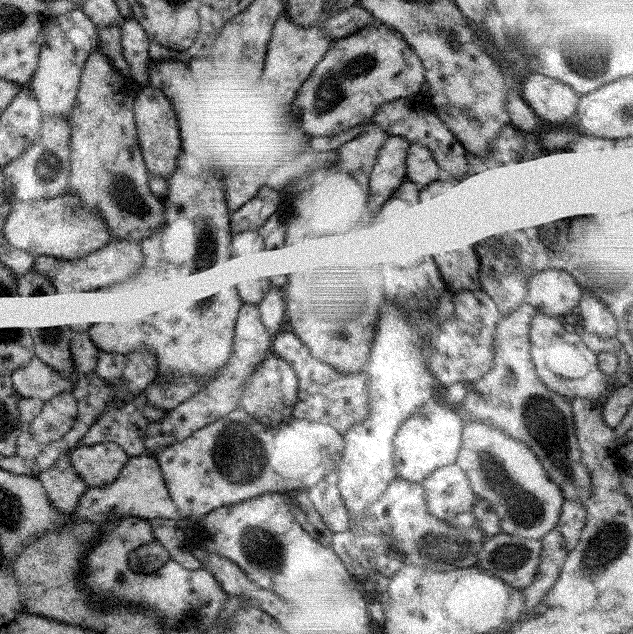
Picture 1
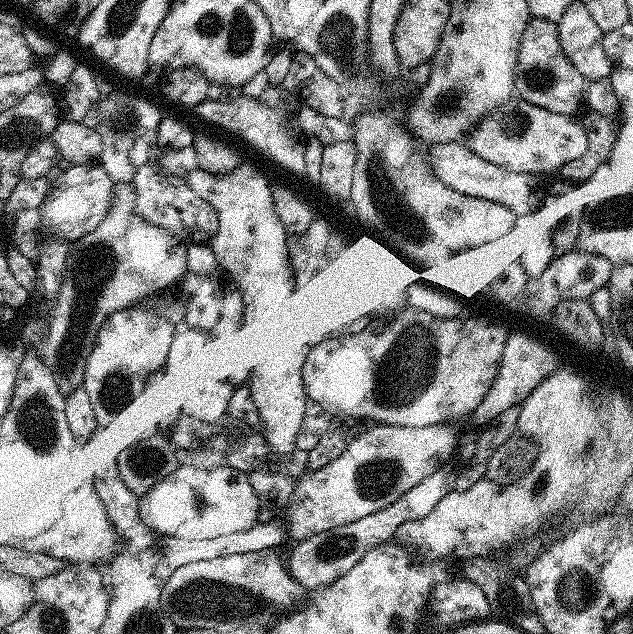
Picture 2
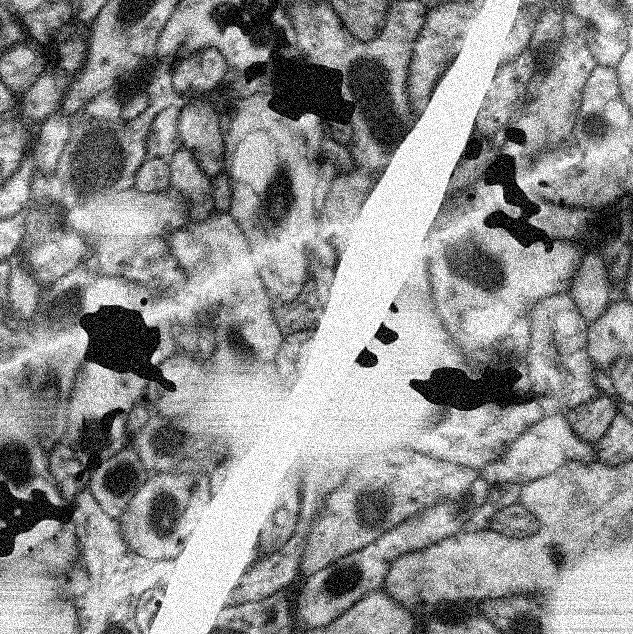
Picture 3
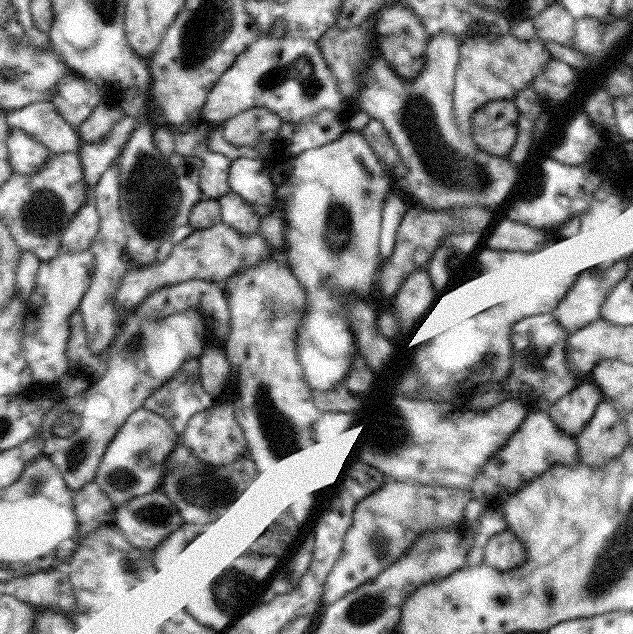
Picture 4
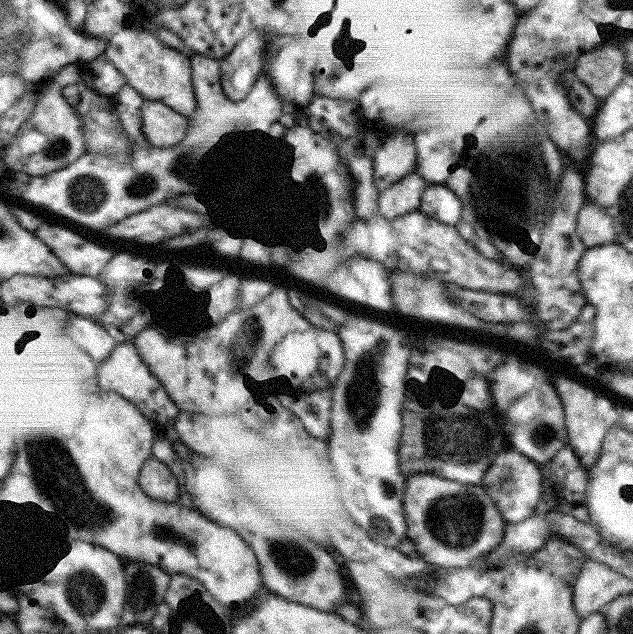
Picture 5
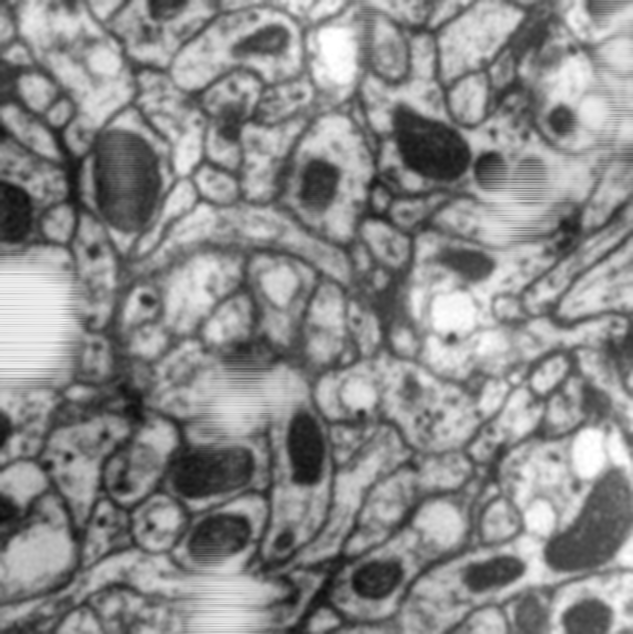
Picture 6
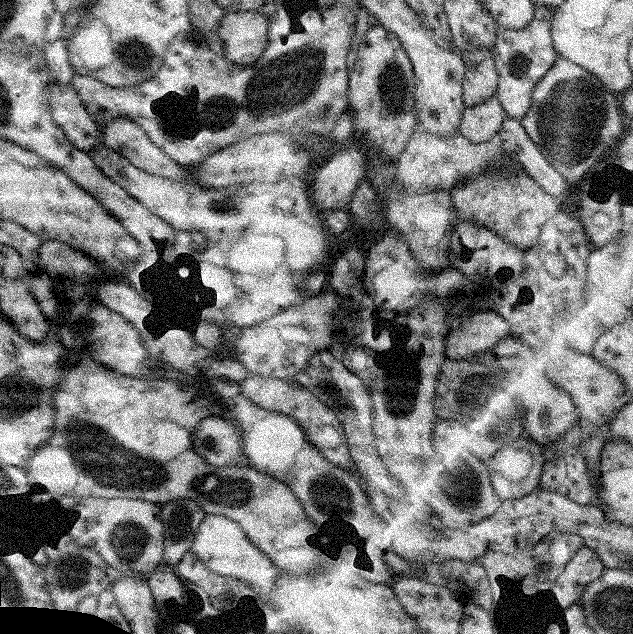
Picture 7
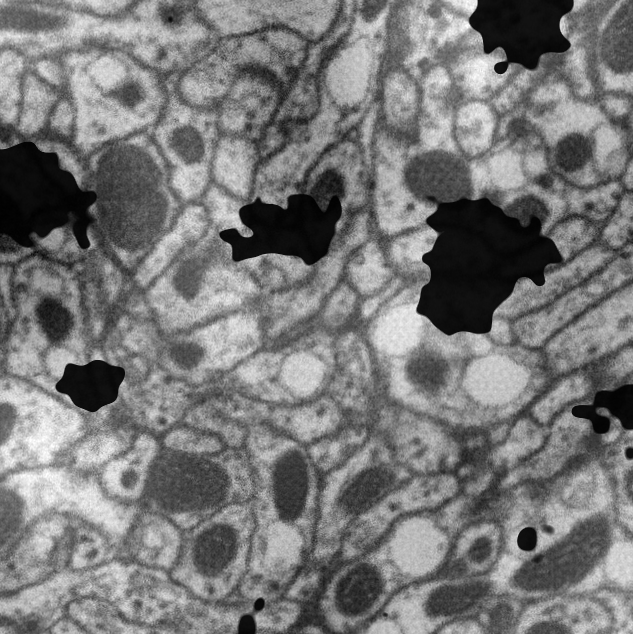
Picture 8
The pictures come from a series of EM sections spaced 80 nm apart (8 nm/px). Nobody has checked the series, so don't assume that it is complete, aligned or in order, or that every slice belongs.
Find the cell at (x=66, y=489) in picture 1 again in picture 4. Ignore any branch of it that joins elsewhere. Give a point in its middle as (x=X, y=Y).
(x=608, y=434)

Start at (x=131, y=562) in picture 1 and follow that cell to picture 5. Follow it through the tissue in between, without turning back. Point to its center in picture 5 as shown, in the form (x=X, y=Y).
(x=155, y=479)

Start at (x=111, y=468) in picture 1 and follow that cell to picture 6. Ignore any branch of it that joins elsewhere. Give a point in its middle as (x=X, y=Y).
(x=548, y=375)

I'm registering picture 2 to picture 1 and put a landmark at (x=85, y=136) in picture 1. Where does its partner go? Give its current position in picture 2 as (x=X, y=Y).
(x=507, y=45)

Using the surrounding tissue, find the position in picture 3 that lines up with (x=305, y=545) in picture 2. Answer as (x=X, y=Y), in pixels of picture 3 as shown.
(x=307, y=588)

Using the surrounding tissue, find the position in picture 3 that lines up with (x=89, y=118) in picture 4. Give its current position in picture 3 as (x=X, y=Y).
(x=29, y=83)

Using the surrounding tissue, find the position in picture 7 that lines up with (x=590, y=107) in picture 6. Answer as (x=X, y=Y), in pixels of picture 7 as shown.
(x=97, y=42)

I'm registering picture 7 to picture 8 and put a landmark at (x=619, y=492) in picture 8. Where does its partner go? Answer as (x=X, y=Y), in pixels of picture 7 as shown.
(x=60, y=401)

